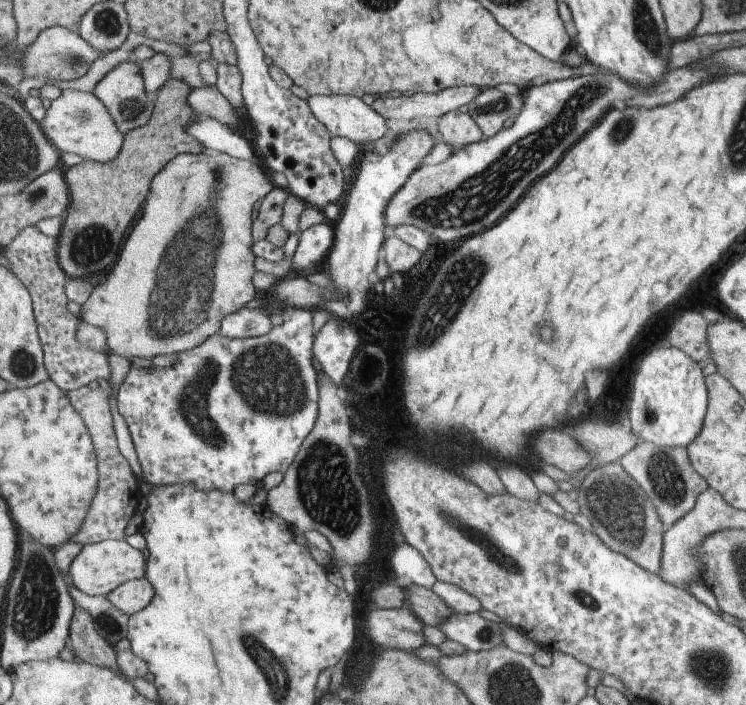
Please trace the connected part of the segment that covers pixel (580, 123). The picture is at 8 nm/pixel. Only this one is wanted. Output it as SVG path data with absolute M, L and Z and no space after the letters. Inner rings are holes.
M703 65L671 69L666 80L658 83L649 94L644 87L632 85L611 72L548 80L539 86L529 86L523 91L523 108L510 127L490 139L459 149L442 163L424 165L409 177L386 208L387 230L390 234L401 225L415 225L443 242L479 234L499 222L523 198L529 186L551 172L565 152L596 126L597 120L601 120L609 110L615 107L654 109L661 104L665 106L677 102L677 98L687 90L729 74L730 70L729 67L727 72L719 68L708 70ZM507 190L513 192L509 192L509 202L503 202Z

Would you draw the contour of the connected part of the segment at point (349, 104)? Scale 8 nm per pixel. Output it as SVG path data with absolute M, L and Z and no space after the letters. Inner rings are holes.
M312 95L307 99L314 115L333 135L343 136L355 144L373 144L389 132L387 119L380 115L369 103L353 95Z

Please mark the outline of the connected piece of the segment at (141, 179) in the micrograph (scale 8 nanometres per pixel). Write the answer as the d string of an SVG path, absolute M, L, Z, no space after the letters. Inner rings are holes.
M169 79L157 92L151 120L125 135L120 155L108 163L85 160L68 168L71 203L62 220L59 240L60 265L68 278L88 279L109 270L123 250L125 234L141 212L149 188L157 175L184 153L200 155L205 146L188 133L188 126L199 116L188 101L193 88L178 79Z

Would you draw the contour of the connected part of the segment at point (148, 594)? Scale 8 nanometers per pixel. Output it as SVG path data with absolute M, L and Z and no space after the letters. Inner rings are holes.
M148 578L124 582L115 591L108 594L108 599L113 601L125 614L129 616L141 612L153 598L153 587Z

